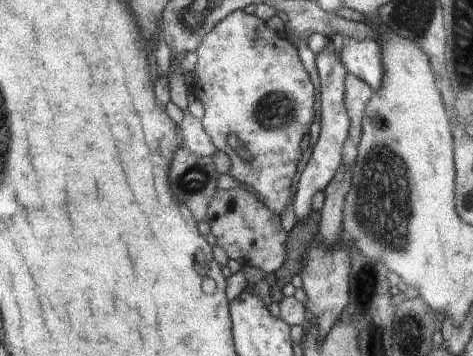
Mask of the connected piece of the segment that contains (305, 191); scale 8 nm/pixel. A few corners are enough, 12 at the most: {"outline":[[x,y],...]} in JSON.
{"outline":[[333,44],[316,57],[322,130],[300,175],[296,223],[342,166],[347,70]]}

